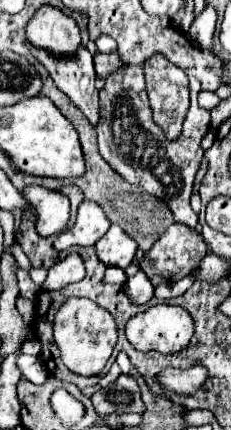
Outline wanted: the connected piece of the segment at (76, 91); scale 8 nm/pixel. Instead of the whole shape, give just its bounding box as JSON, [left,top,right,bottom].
[27,44,99,126]

